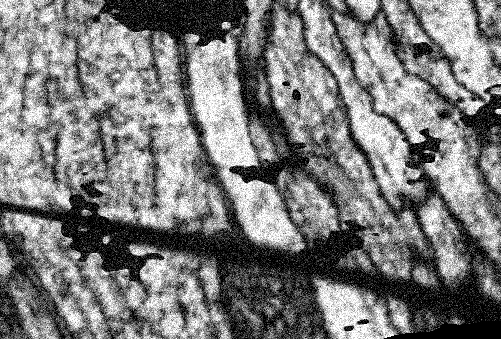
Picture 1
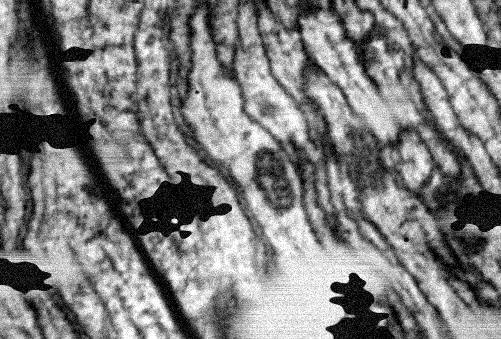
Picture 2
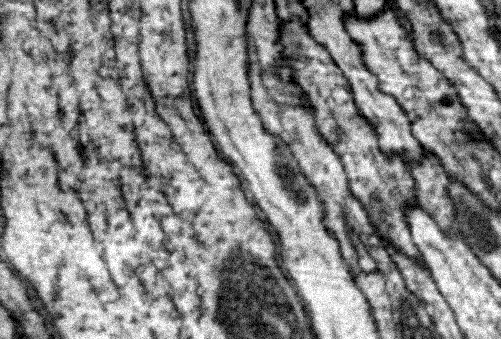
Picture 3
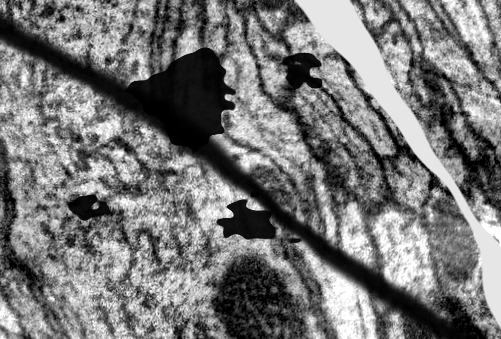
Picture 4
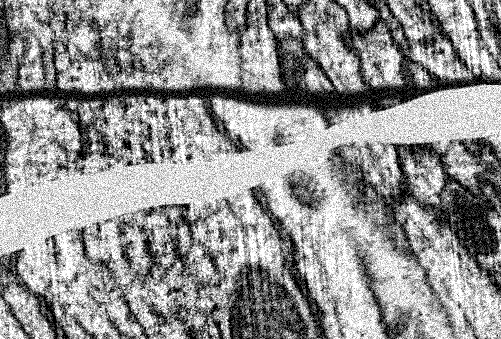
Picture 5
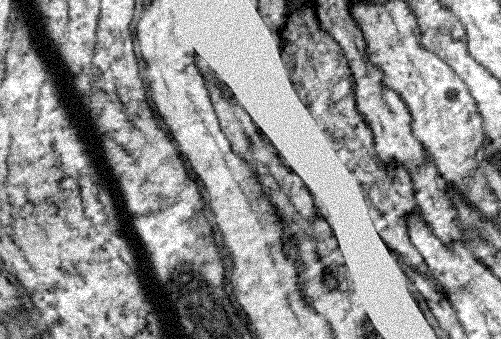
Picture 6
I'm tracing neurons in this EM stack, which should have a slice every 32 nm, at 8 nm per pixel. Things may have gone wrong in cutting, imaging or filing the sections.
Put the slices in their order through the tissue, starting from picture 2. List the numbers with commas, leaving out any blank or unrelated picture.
2, 4, 5, 3, 6, 1

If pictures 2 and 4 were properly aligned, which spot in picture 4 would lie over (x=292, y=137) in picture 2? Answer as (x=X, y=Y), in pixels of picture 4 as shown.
(x=285, y=150)

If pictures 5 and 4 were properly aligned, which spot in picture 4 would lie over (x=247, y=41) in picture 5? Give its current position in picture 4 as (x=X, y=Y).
(x=226, y=58)

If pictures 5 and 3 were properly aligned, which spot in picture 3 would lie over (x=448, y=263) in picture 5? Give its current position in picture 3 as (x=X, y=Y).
(x=449, y=262)

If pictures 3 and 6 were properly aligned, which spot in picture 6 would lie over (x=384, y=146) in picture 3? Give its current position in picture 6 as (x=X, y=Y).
(x=381, y=144)

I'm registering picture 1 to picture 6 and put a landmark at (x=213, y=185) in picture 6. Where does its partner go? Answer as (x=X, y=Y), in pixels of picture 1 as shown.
(x=239, y=200)

